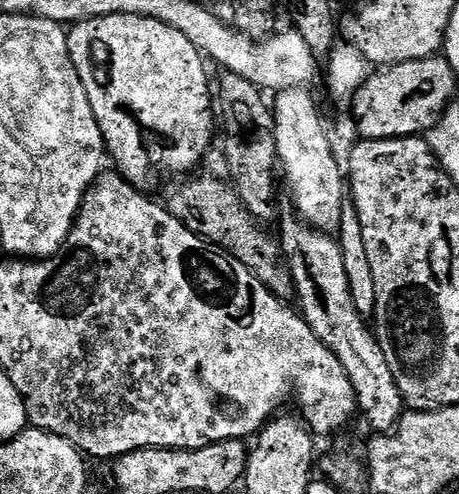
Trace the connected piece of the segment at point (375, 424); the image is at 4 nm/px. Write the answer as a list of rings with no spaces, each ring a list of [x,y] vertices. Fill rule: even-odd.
[[[288,213],[283,219],[281,250],[287,266],[291,268],[295,295],[299,299],[298,310],[313,333],[317,333],[320,341],[345,367],[355,390],[358,414],[367,418],[372,432],[390,432],[405,413],[401,389],[397,389],[397,381],[393,381],[389,361],[385,361],[385,353],[381,353],[374,330],[368,320],[357,313],[357,305],[353,305],[353,297],[349,297],[349,277],[345,277],[345,261],[341,257],[338,238],[325,231],[316,231],[302,219]]]

